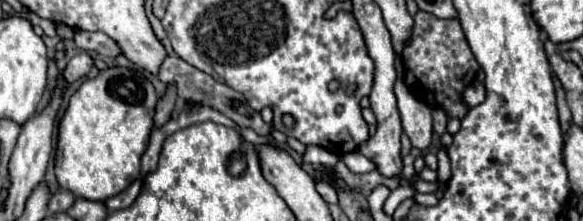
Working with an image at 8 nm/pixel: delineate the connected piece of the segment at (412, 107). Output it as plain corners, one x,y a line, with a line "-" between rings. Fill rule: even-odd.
398,77
394,93
396,93
396,99
398,99
398,111
400,111
404,133
410,137
414,147
424,151
432,141
430,109
408,91
402,77

